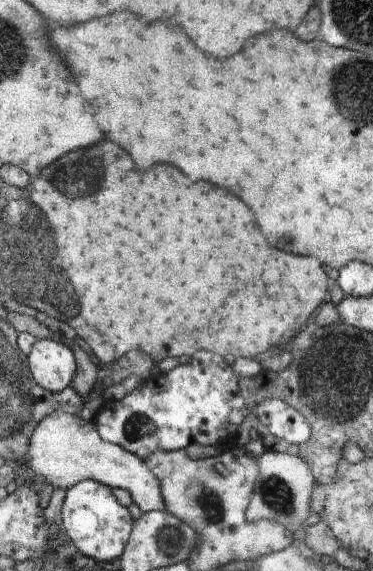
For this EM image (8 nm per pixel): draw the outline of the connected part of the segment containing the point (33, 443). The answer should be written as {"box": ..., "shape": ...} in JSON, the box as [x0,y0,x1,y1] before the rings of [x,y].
{"box":[24,409,165,512],"shape":[[[57,409],[49,413],[28,442],[28,453],[24,461],[33,472],[51,484],[55,491],[71,489],[78,482],[91,479],[129,490],[131,498],[141,512],[165,511],[163,492],[159,481],[149,470],[148,465],[138,456],[126,451],[124,447],[105,441],[93,421],[83,420],[79,415],[69,414]]]}

